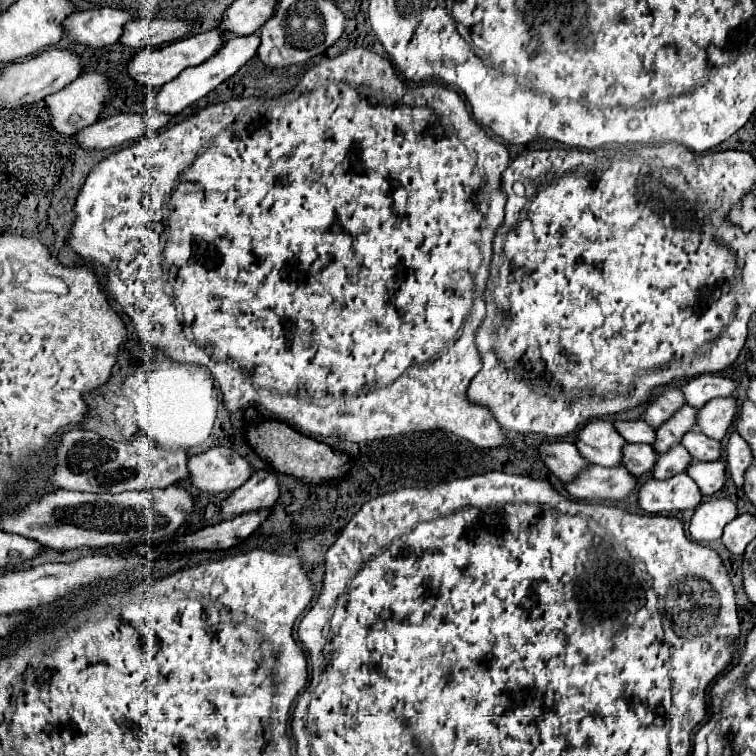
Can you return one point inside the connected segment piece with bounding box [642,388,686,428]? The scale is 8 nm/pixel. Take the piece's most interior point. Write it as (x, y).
(664, 406)

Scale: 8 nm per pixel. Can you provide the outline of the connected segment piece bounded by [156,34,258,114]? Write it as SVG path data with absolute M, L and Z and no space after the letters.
M250 34L250 36L230 36L224 46L220 48L220 52L216 56L212 56L210 60L206 60L200 66L188 68L186 72L182 72L182 76L174 78L172 82L164 84L156 96L156 108L160 112L168 112L168 114L180 114L184 108L188 108L190 104L194 104L196 100L200 100L202 96L206 96L208 92L212 92L218 84L222 84L224 80L228 80L230 76L234 76L258 50L258 34Z

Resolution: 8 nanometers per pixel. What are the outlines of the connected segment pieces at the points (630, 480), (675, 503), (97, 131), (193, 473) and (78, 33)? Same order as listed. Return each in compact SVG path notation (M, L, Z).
M590 466L574 482L564 486L578 500L622 502L638 488L638 478L632 472L626 472L624 466Z
M676 474L668 480L648 480L638 492L640 508L648 514L696 508L702 502L694 480L688 474Z
M116 114L116 116L110 116L110 118L98 120L96 124L88 126L88 128L84 128L76 134L78 146L82 146L82 148L100 148L100 150L120 146L126 140L134 140L134 138L140 138L140 114Z
M226 446L210 448L200 456L190 456L190 482L206 492L234 492L252 474L246 458Z
M94 8L84 12L74 12L66 22L66 36L84 46L102 48L118 42L122 36L122 24L128 24L132 18L130 12L120 8Z

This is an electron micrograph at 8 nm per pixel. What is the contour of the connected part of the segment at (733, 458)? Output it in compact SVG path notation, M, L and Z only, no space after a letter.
M738 432L730 434L726 458L728 458L728 470L730 470L734 484L742 486L746 468L750 468L750 464L754 462L754 456L750 456L750 446L742 440L742 436L738 436Z

